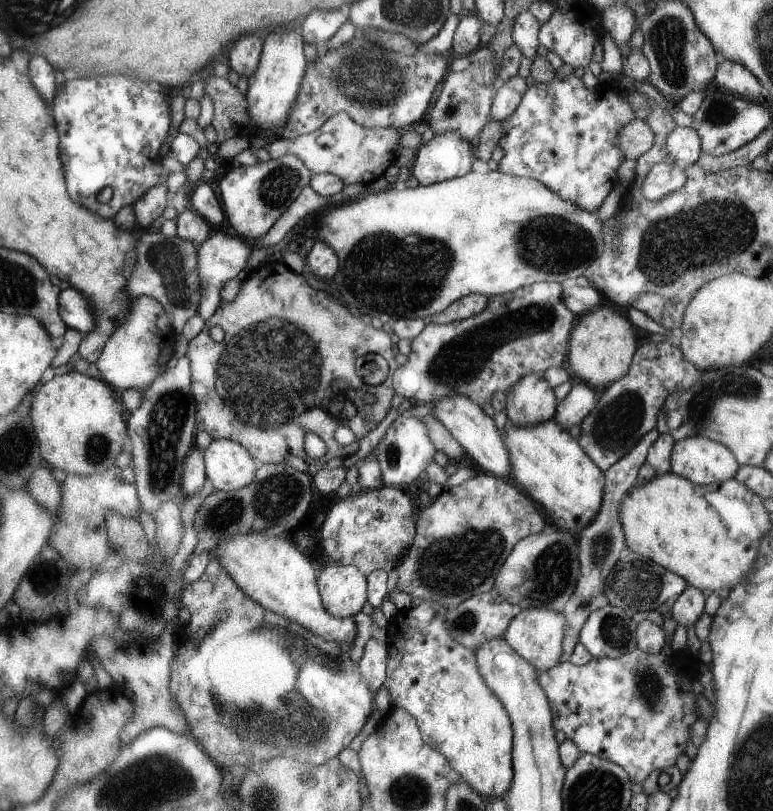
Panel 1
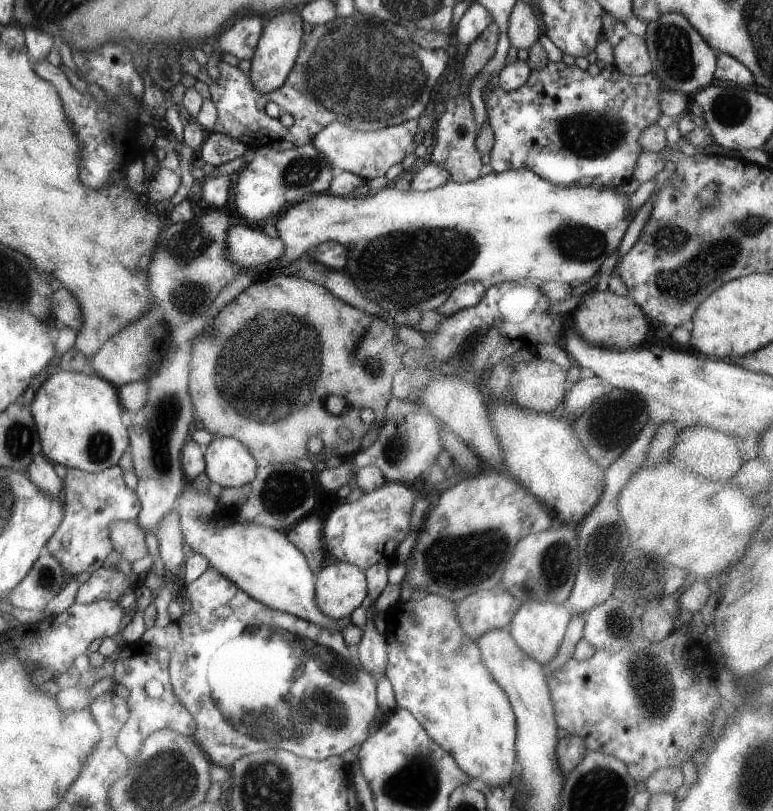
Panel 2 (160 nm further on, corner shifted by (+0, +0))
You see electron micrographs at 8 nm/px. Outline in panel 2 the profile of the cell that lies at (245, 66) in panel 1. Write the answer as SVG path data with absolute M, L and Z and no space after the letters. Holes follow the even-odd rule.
M252 14L236 20L222 36L221 52L230 53L241 60L251 60L258 46L260 36L262 36L264 26L262 18Z

